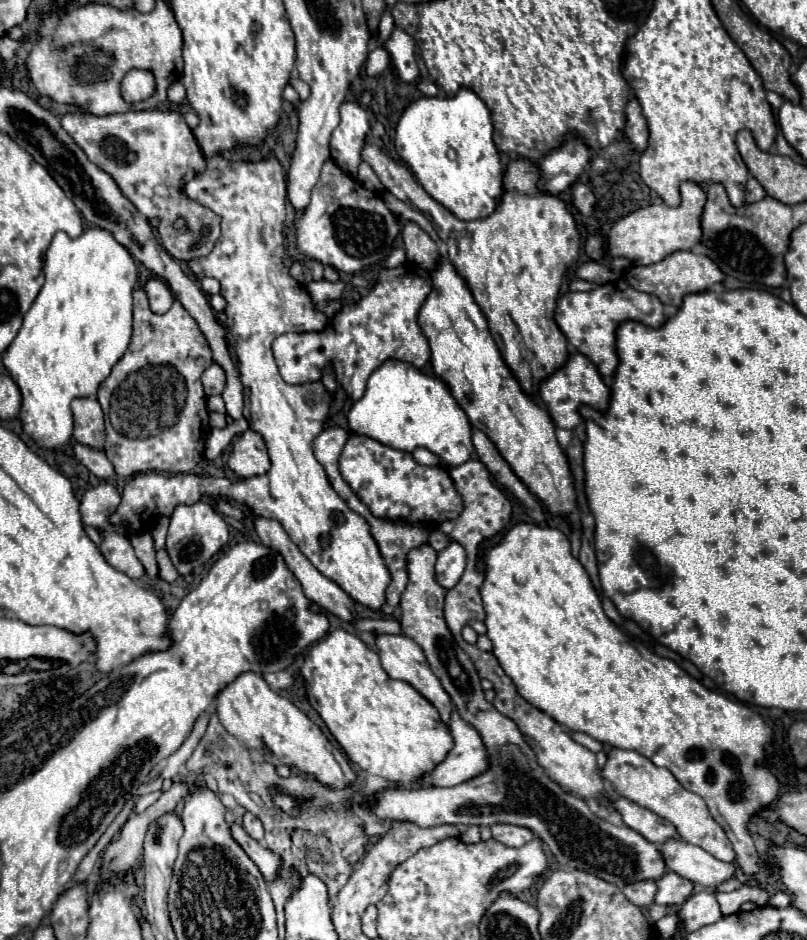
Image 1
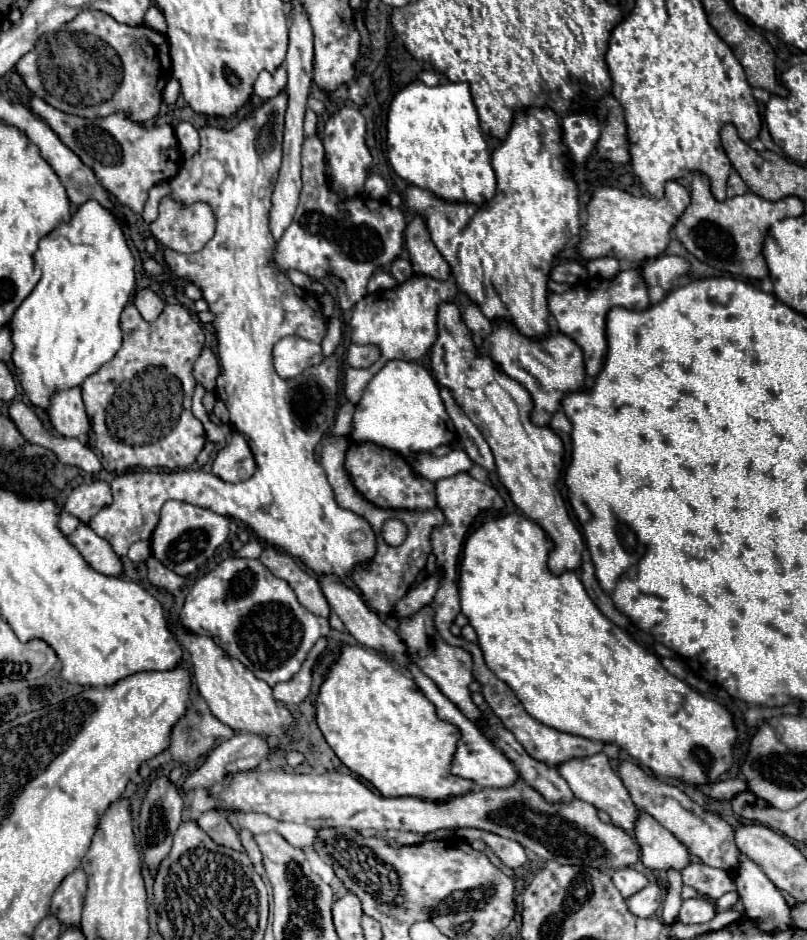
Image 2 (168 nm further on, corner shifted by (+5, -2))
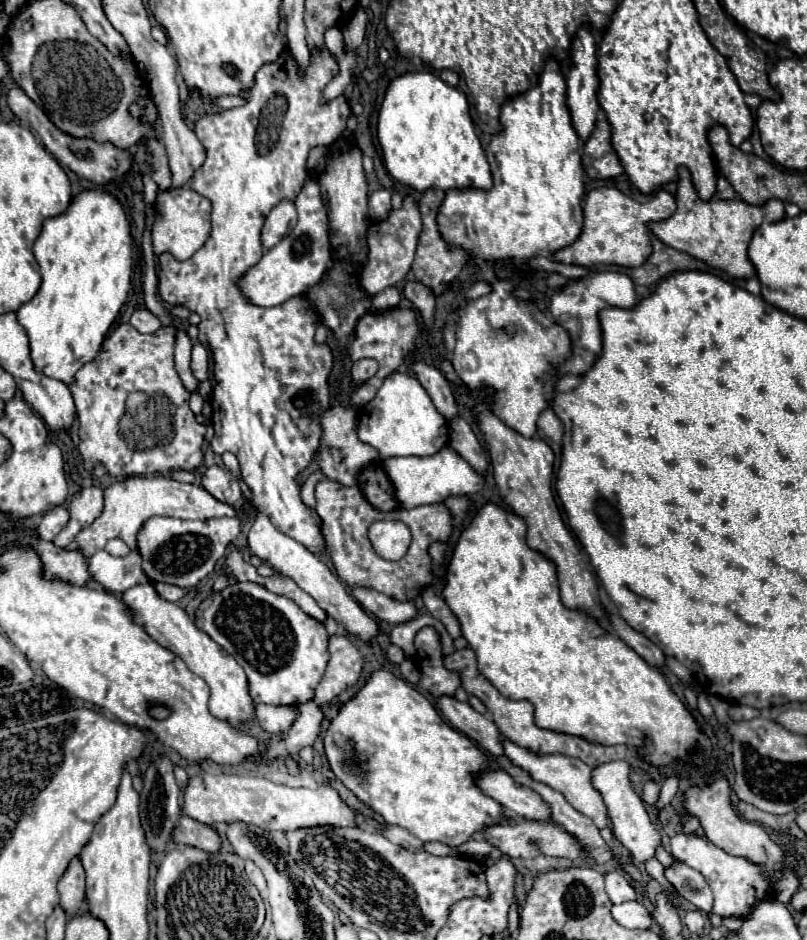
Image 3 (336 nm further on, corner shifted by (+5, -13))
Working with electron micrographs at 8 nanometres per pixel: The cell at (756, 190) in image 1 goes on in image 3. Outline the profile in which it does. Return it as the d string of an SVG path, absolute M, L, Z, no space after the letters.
M719 175L719 181L717 181L717 193L715 193L715 197L717 199L737 199L737 193L735 193L735 189L731 187L731 183L723 177L723 175Z

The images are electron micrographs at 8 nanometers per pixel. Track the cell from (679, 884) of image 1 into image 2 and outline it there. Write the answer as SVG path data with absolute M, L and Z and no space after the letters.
M647 884L643 890L627 898L627 908L639 918L649 918L661 908L661 888L657 884Z

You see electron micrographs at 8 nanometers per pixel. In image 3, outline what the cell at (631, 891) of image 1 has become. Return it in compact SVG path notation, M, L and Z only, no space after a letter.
M615 871L607 873L605 887L607 887L607 895L613 903L625 903L625 901L637 899L637 893L635 893L631 881L621 873L615 873Z

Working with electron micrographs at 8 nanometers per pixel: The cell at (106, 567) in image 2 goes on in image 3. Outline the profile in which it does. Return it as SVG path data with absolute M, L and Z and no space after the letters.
M39 541L35 549L41 555L47 577L57 575L65 581L71 581L73 585L87 585L93 581L89 573L89 559L83 555L81 549L67 551L49 541Z

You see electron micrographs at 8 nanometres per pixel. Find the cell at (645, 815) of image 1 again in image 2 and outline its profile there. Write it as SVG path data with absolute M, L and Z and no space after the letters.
M601 752L601 754L595 754L595 756L587 756L587 758L571 758L563 764L557 766L559 774L567 780L569 788L573 790L573 794L583 800L583 802L589 802L593 804L597 810L603 810L611 816L613 824L617 824L619 828L631 832L633 826L635 826L635 820L637 820L637 806L633 804L627 788L623 786L621 778L613 772L611 768L611 762L609 758Z

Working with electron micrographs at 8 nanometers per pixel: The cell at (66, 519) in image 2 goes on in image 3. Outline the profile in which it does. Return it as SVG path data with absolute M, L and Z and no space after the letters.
M55 507L47 511L39 523L39 537L43 541L53 541L65 529L67 521L69 521L69 513L65 507Z

